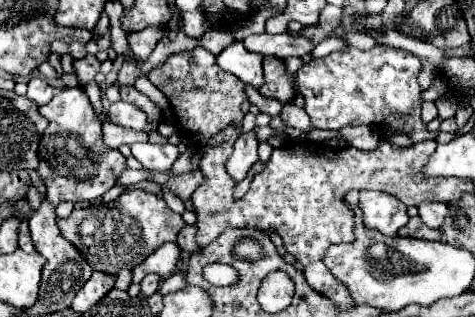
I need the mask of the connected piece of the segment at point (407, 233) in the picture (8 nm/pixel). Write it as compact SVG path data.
M414 217L410 219L400 231L398 231L400 237L412 237L412 239L428 239L428 241L440 241L442 239L442 233L436 231L436 229L430 229L426 227L420 217Z

